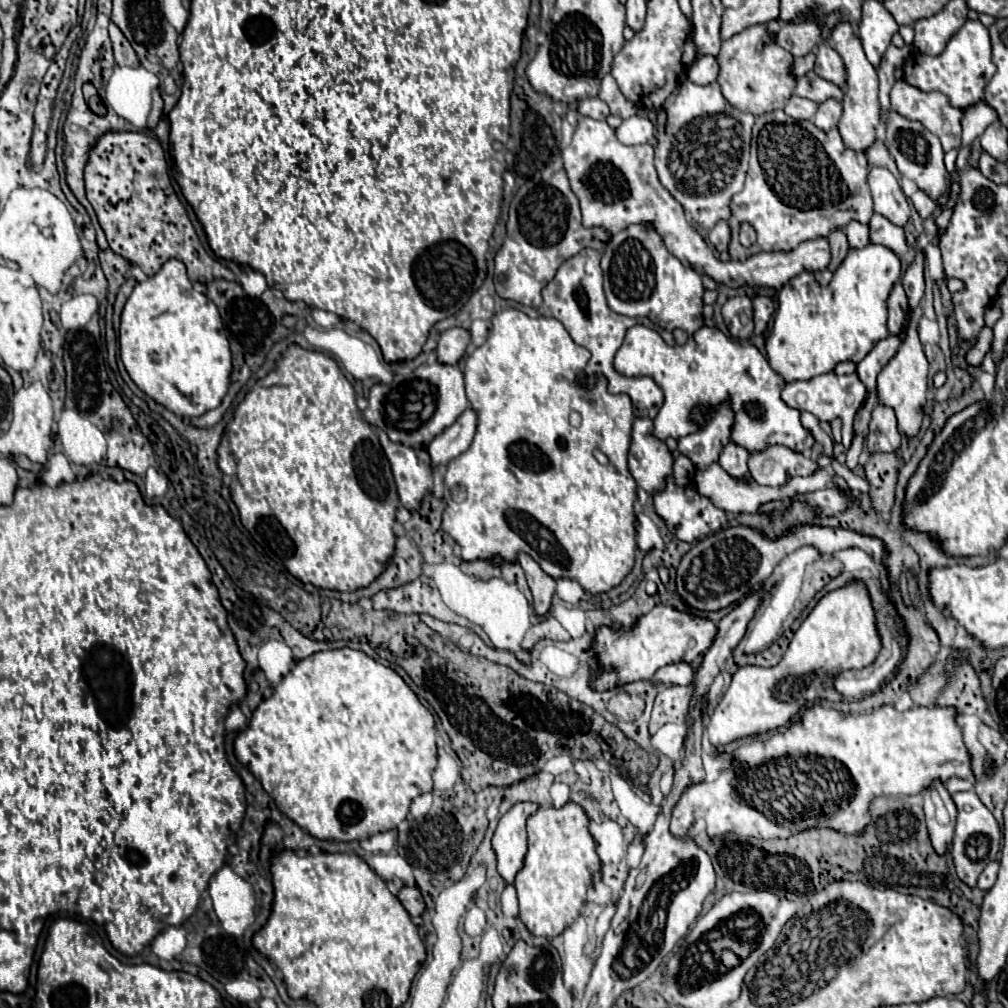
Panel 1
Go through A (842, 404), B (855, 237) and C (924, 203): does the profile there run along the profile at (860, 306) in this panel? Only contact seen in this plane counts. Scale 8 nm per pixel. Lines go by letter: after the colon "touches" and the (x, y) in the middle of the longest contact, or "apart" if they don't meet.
A: touches (811, 379)
B: touches (861, 247)
C: apart

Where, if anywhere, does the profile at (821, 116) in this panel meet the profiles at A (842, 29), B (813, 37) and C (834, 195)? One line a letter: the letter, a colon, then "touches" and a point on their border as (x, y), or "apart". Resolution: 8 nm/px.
A: touches (841, 113)
B: apart
C: touches (818, 126)

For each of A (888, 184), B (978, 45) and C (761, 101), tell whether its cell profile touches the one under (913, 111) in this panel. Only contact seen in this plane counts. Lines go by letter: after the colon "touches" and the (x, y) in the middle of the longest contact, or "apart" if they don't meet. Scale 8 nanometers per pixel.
A: apart
B: touches (933, 90)
C: apart

